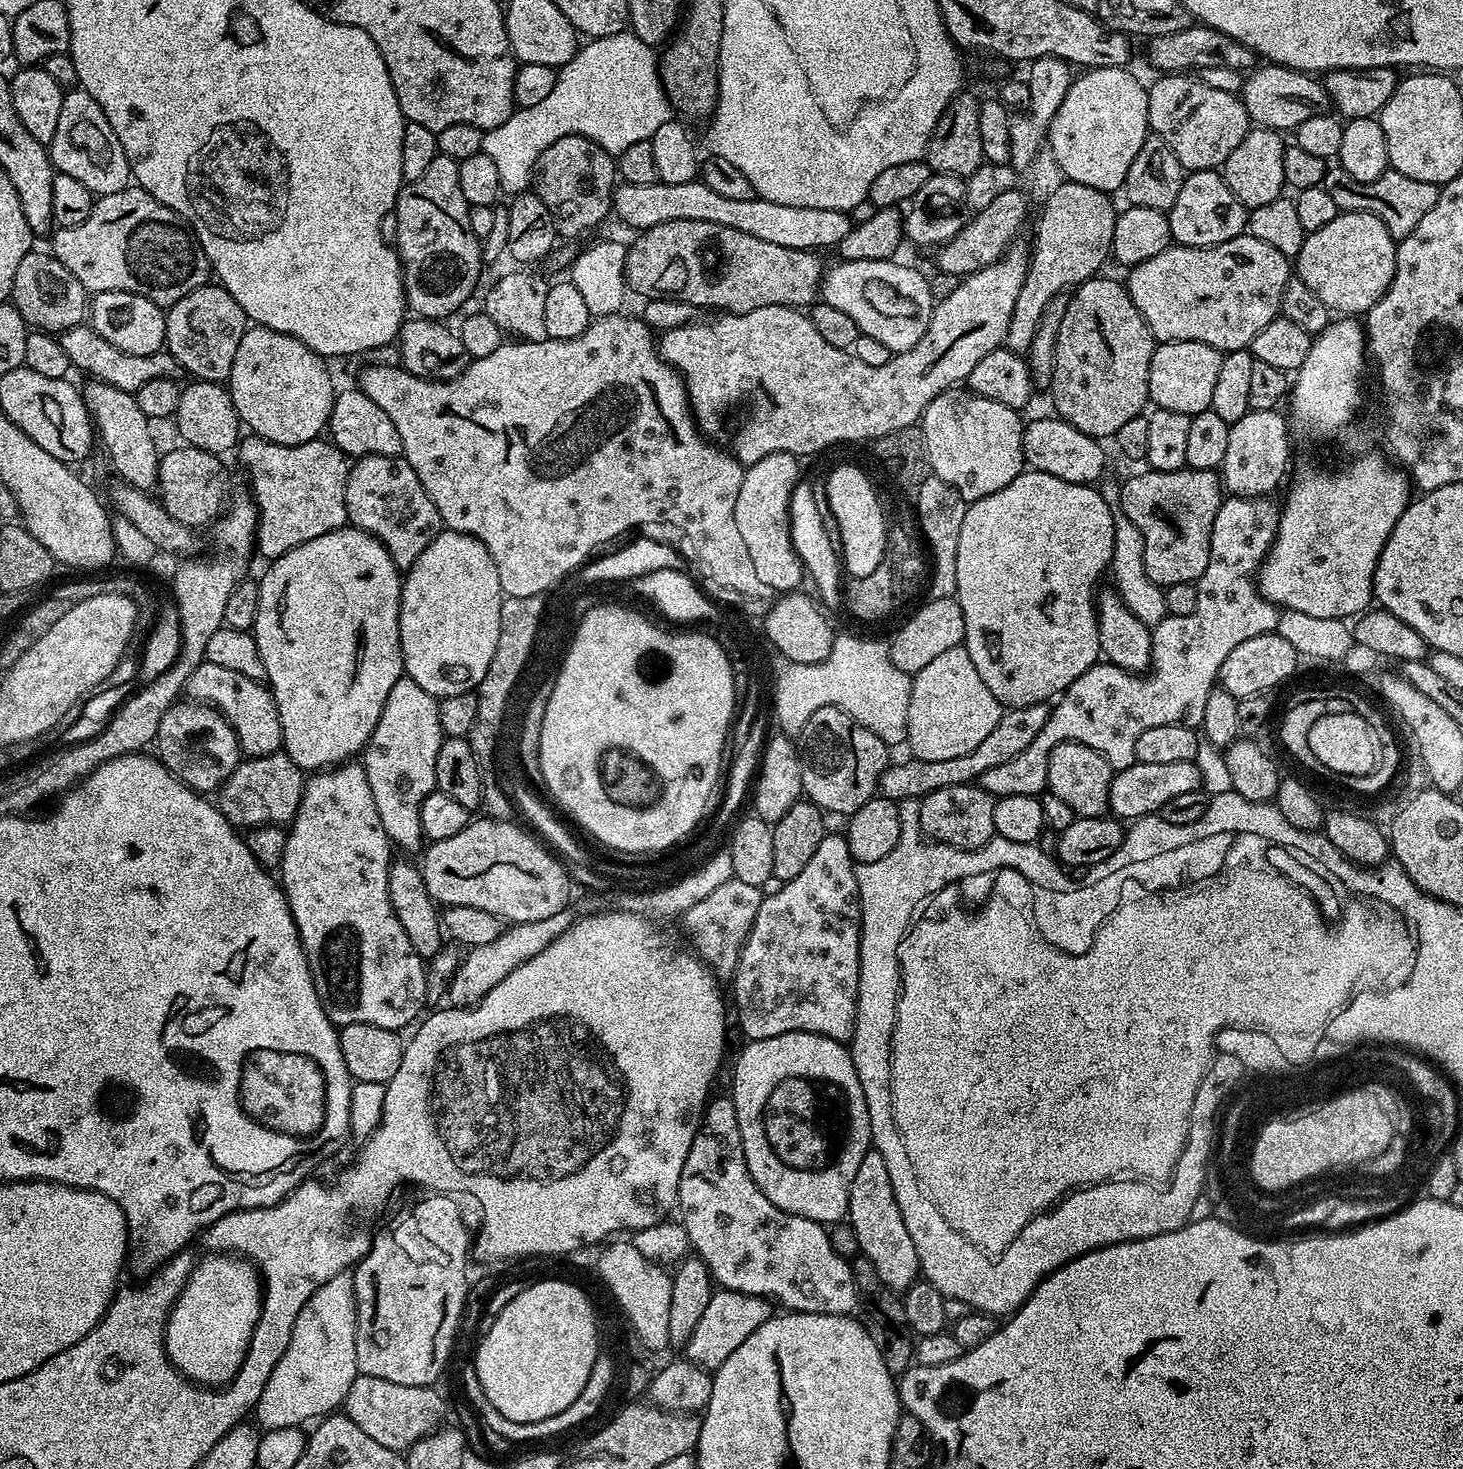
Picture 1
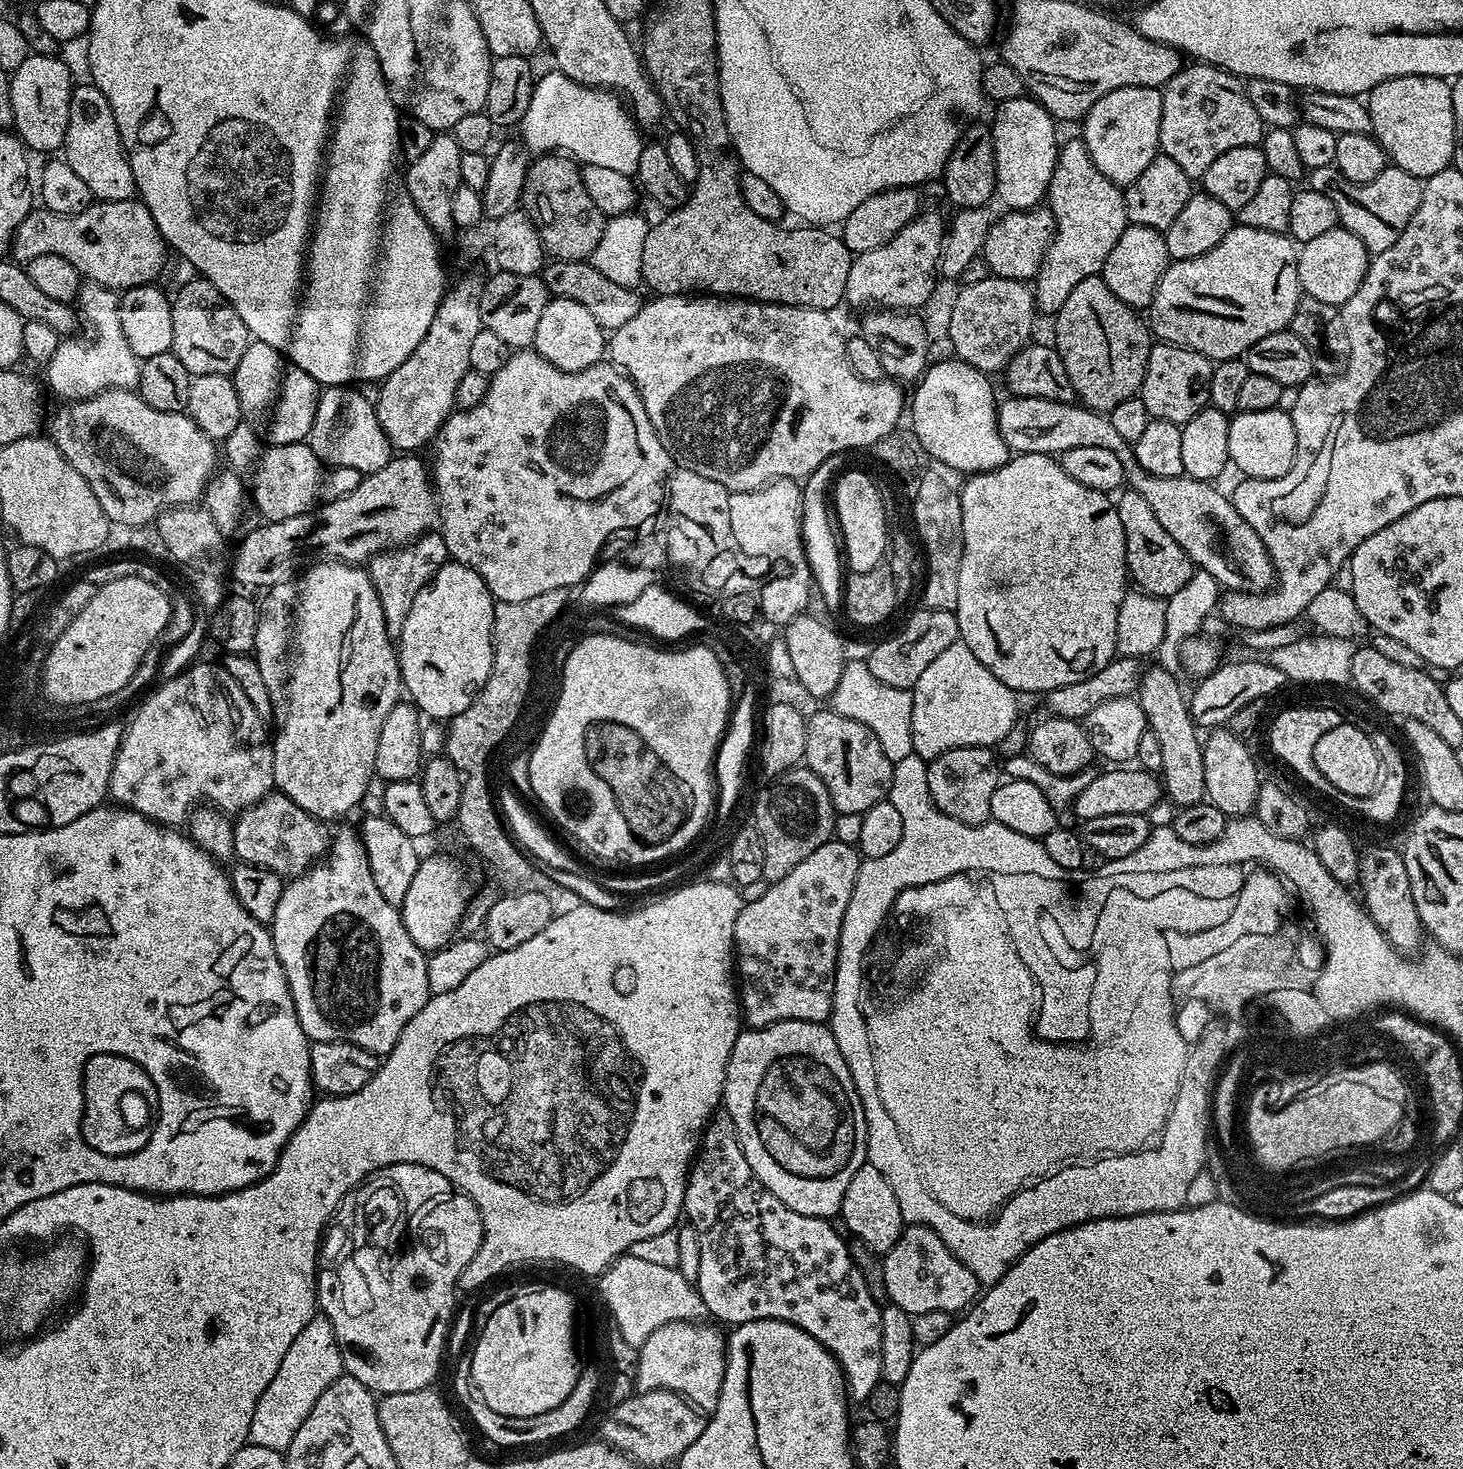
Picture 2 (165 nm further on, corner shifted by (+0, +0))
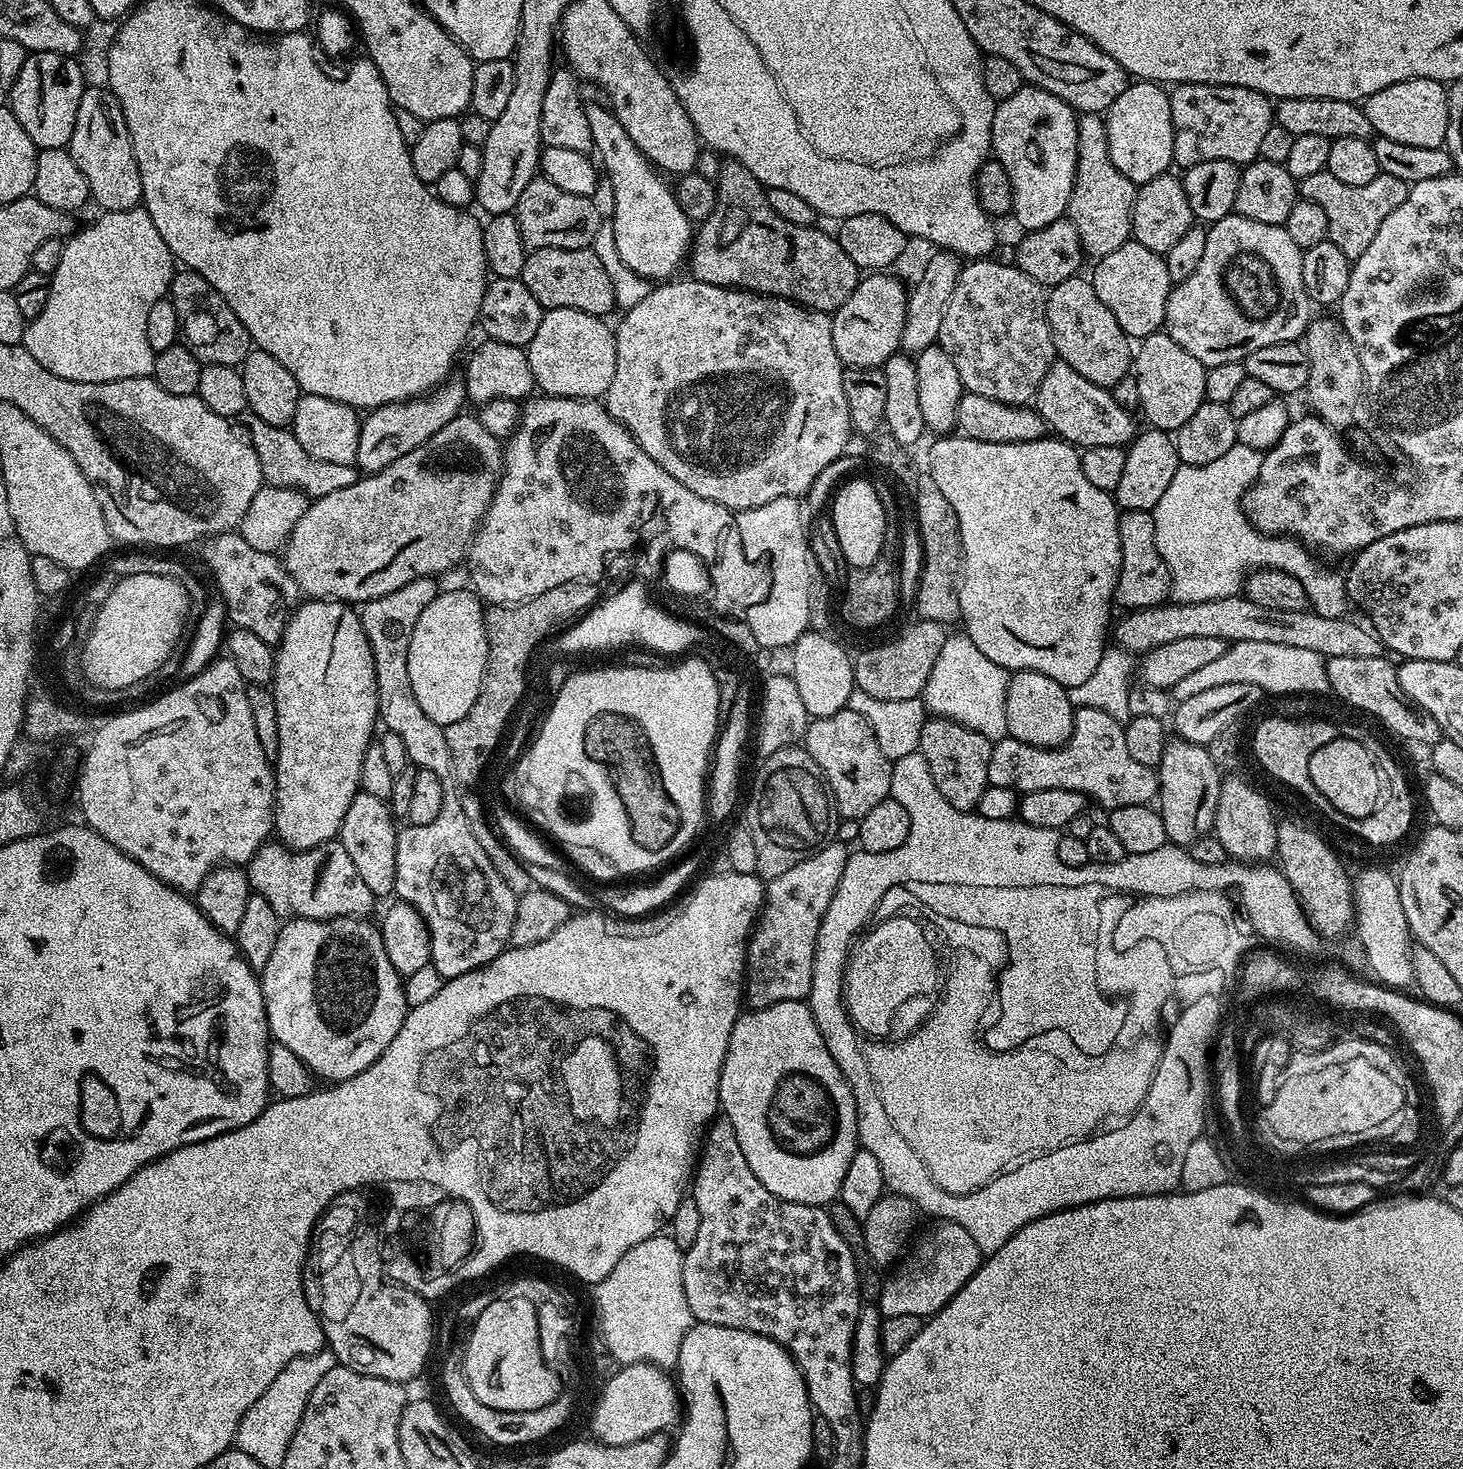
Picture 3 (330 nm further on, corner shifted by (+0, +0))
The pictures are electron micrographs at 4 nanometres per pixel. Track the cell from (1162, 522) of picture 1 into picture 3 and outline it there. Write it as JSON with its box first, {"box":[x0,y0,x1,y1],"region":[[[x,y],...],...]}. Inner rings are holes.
{"box":[1112,510,1172,609],"region":[[[1142,510],[1121,511],[1120,513],[1118,538],[1122,546],[1122,566],[1118,574],[1116,589],[1112,595],[1117,609],[1153,608],[1169,599],[1172,591],[1171,574],[1158,552],[1158,546],[1155,545],[1152,517],[1152,512]]]}

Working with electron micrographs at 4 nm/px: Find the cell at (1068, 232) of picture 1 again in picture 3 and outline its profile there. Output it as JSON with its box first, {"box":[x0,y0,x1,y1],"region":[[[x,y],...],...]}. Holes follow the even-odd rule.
{"box":[1066,112,1138,257],"region":[[[1099,112],[1083,113],[1078,119],[1078,162],[1076,177],[1066,213],[1089,257],[1114,254],[1132,235],[1132,211],[1138,185],[1130,182],[1114,162],[1110,162],[1110,146],[1106,142],[1104,116]]]}

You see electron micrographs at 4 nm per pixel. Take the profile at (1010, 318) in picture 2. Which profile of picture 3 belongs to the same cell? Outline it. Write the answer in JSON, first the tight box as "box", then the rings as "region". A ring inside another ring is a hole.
{"box":[900,250,1057,405],"region":[[[938,250],[927,263],[922,278],[911,285],[900,348],[905,353],[915,354],[938,341],[940,348],[950,354],[950,362],[954,362],[958,378],[967,391],[982,394],[982,398],[994,398],[994,402],[1027,405],[1035,397],[1046,370],[1057,359],[1044,313],[1045,289],[1015,264],[1002,266],[991,258],[976,258],[965,263],[968,265],[961,272],[960,264],[961,257],[955,252]]]}

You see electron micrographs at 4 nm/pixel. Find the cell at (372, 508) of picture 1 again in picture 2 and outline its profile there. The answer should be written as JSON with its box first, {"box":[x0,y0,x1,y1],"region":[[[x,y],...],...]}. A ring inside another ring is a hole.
{"box":[366,531,449,638],"region":[[[439,531],[425,532],[417,540],[409,544],[401,544],[399,548],[389,548],[367,561],[366,571],[372,577],[374,588],[378,590],[378,602],[382,602],[382,614],[386,618],[386,630],[393,638],[402,634],[402,626],[406,622],[406,614],[410,614],[410,606],[414,606],[414,598],[438,574],[442,565],[449,563],[446,542]]]}

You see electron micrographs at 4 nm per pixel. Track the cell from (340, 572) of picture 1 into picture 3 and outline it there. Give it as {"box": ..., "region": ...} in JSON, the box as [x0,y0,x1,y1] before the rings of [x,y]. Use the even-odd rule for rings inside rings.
{"box":[270,598,378,849],"region":[[[315,598],[301,603],[292,613],[280,643],[275,649],[275,654],[274,678],[270,685],[272,697],[276,699],[278,706],[278,754],[274,761],[276,778],[274,832],[279,843],[290,849],[317,848],[319,844],[324,844],[327,840],[334,840],[339,837],[342,818],[346,818],[346,810],[350,810],[350,802],[354,802],[357,792],[360,791],[362,758],[366,758],[366,750],[369,744],[373,743],[372,731],[378,728],[378,694],[376,693],[376,679],[374,678],[374,656],[370,654],[370,642],[366,638],[366,630],[362,630],[359,611],[353,605],[343,600],[317,600]]]}

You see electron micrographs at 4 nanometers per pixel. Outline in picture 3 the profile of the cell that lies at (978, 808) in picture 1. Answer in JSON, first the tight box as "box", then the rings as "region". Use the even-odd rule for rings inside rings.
{"box":[918,716,993,812],"region":[[[944,716],[925,719],[918,750],[926,758],[926,766],[930,770],[930,778],[934,778],[934,786],[938,786],[938,794],[942,794],[954,810],[970,812],[978,808],[983,792],[989,787],[992,746],[993,741],[982,734]]]}

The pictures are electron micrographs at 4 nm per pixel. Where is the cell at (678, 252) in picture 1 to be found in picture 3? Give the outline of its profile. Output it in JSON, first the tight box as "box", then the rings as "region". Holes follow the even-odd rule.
{"box":[686,158,858,314],"region":[[[728,158],[721,163],[720,179],[715,181],[715,185],[716,205],[710,218],[699,221],[686,261],[687,267],[692,267],[691,279],[719,288],[778,296],[782,300],[790,300],[816,312],[829,314],[834,313],[850,298],[858,281],[858,269],[854,262],[850,262],[850,258],[846,258],[846,250],[842,250],[831,231],[823,232],[820,226],[794,226],[794,222],[778,218],[778,214],[774,214],[774,209],[770,206],[764,185],[737,160]]]}

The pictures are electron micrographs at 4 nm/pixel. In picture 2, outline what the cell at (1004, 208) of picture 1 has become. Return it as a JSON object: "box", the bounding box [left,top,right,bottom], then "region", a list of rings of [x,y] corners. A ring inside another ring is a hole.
{"box":[982,206,1056,282],"region":[[[1047,206],[1027,208],[1025,212],[1008,210],[1003,214],[1005,216],[1001,220],[991,221],[982,257],[988,263],[993,276],[1025,282],[1035,281],[1042,266],[1042,258],[1056,233],[1054,214]]]}

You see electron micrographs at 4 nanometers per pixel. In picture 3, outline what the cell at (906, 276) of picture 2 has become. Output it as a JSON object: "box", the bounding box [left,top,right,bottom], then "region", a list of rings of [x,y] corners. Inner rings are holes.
{"box":[831,272,908,368],"region":[[[872,272],[859,279],[850,298],[833,313],[831,341],[841,363],[847,367],[877,368],[900,348],[902,322],[908,309],[905,283],[886,272]]]}

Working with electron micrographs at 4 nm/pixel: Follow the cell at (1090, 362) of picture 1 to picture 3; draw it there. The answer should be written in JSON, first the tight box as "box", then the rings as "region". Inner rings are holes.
{"box":[1044,274,1134,390],"region":[[[1077,274],[1066,278],[1066,282],[1051,285],[1044,302],[1044,313],[1048,319],[1057,357],[1074,366],[1074,370],[1078,370],[1082,378],[1090,378],[1090,382],[1111,390],[1123,376],[1129,375],[1134,364],[1134,348],[1130,343],[1130,337],[1122,330],[1122,326],[1118,326],[1114,314],[1110,314],[1110,310],[1102,306],[1098,294],[1094,294],[1091,279],[1084,277],[1083,280],[1082,277],[1083,275]]]}

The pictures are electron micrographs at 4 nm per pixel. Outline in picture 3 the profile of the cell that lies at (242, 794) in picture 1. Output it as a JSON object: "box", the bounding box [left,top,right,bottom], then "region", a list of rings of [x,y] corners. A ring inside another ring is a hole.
{"box":[246,839,374,920],"region":[[[339,839],[327,840],[317,848],[301,848],[293,850],[279,842],[263,844],[254,854],[254,858],[246,865],[248,883],[251,884],[255,895],[266,898],[270,906],[281,918],[288,920],[333,920],[336,916],[369,915],[374,897],[370,886],[362,882],[358,870],[354,870],[354,862],[350,862],[350,854],[346,854],[346,846],[342,846]]]}

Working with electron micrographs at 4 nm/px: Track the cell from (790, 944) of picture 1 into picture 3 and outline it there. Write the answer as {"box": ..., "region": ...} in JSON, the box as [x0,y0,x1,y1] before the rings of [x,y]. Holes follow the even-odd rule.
{"box":[746,842,849,1009],"region":[[[829,842],[812,856],[798,862],[798,866],[790,866],[786,874],[778,874],[778,878],[767,881],[762,915],[753,927],[746,953],[746,1004],[749,1009],[774,1006],[778,1002],[807,1001],[814,978],[818,926],[822,926],[826,906],[830,906],[830,898],[834,898],[838,882],[842,882],[842,870],[846,870],[849,855],[847,843]]]}

